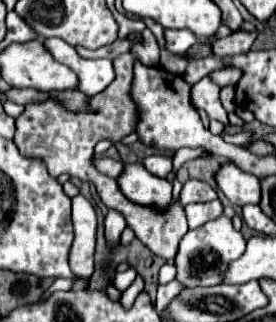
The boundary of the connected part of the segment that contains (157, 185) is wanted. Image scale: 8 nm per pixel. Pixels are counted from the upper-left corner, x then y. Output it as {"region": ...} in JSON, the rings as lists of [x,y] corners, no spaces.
{"region":[[[141,163],[123,165],[123,173],[117,177],[117,185],[129,201],[139,205],[157,205],[163,209],[173,201],[171,183],[147,173]]]}

